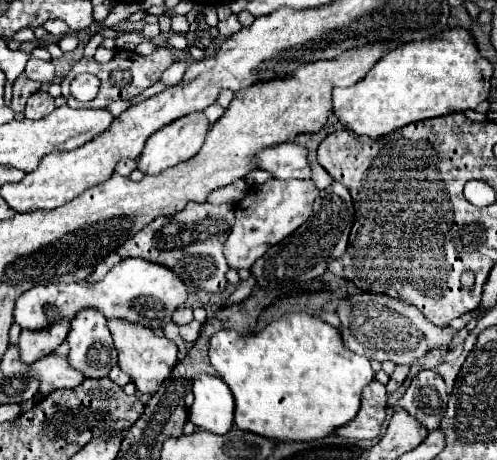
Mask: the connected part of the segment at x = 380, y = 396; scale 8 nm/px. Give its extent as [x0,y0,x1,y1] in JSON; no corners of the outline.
[337,379,387,439]

